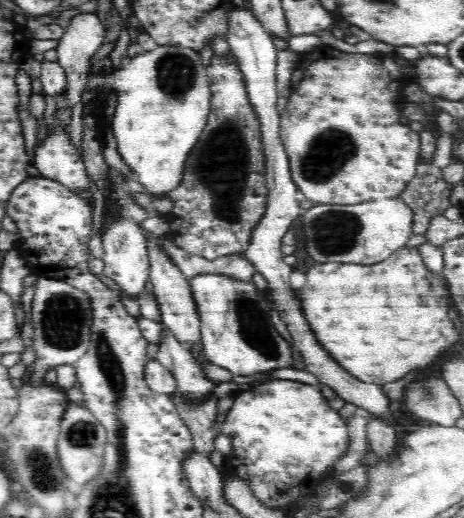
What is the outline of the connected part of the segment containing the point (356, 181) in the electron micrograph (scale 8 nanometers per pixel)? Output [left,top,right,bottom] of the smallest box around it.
[280,53,420,204]

